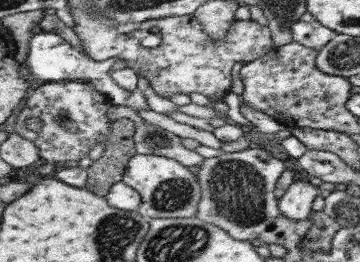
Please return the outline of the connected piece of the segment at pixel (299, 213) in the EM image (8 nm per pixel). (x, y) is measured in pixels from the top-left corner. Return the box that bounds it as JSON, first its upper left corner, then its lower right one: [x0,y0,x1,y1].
[277,181,320,220]

